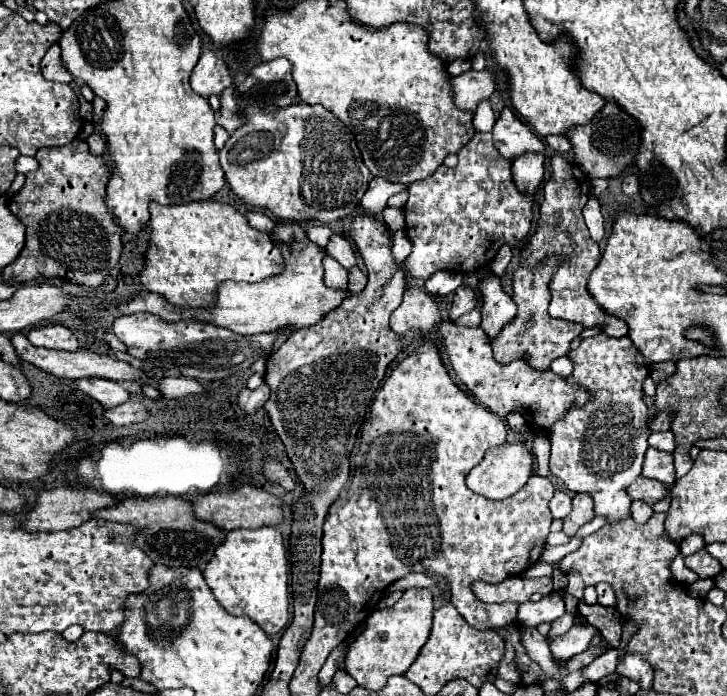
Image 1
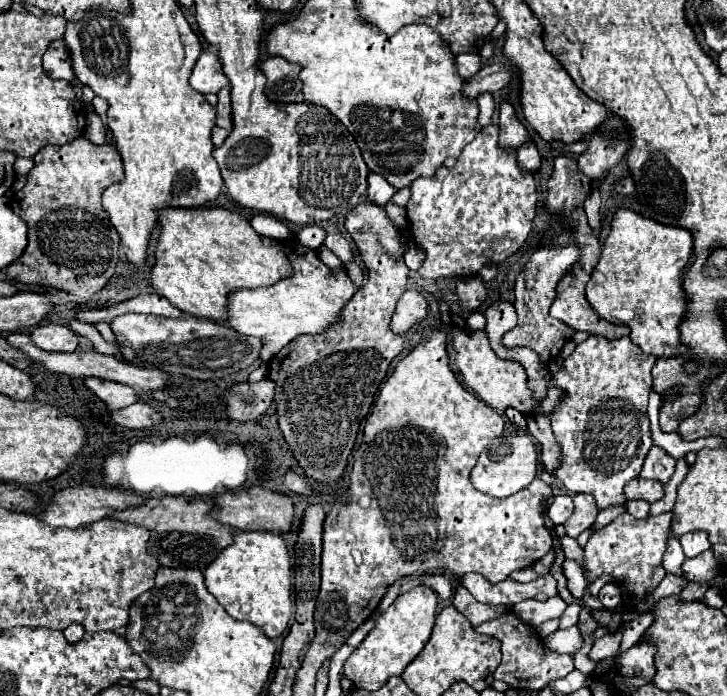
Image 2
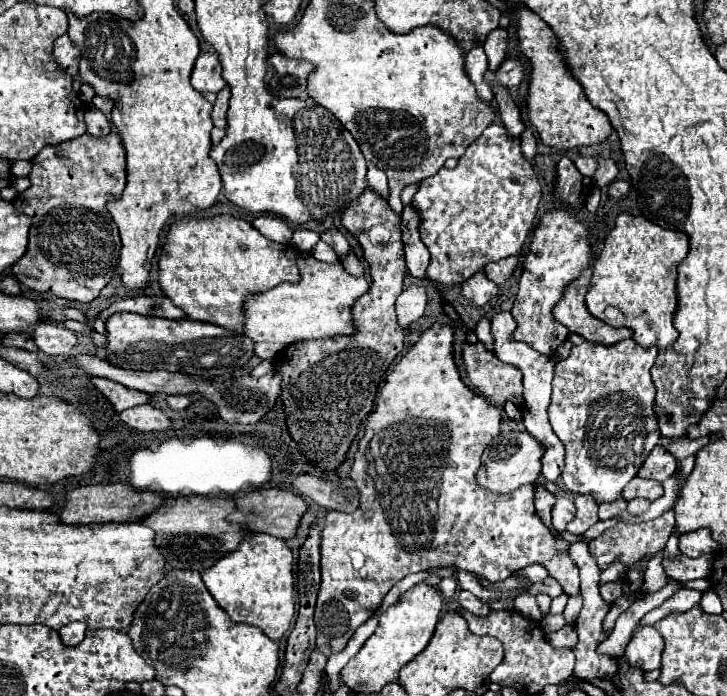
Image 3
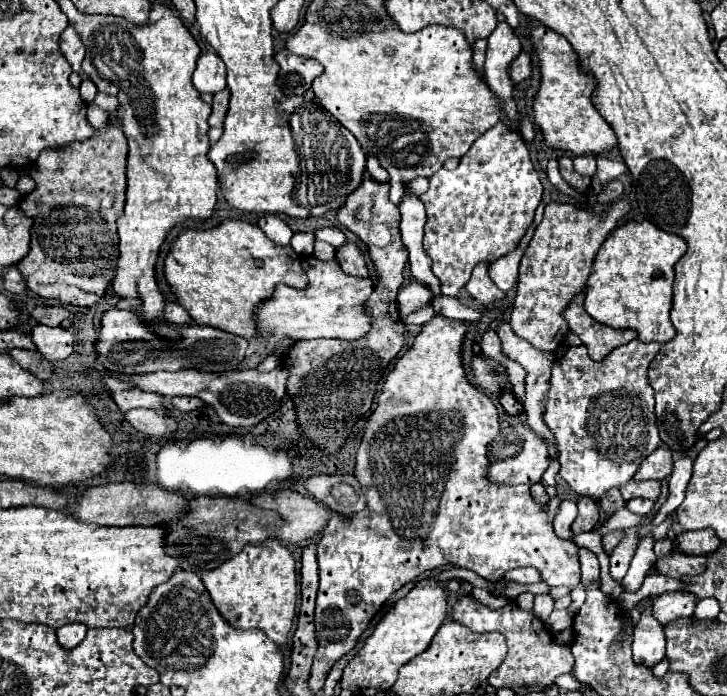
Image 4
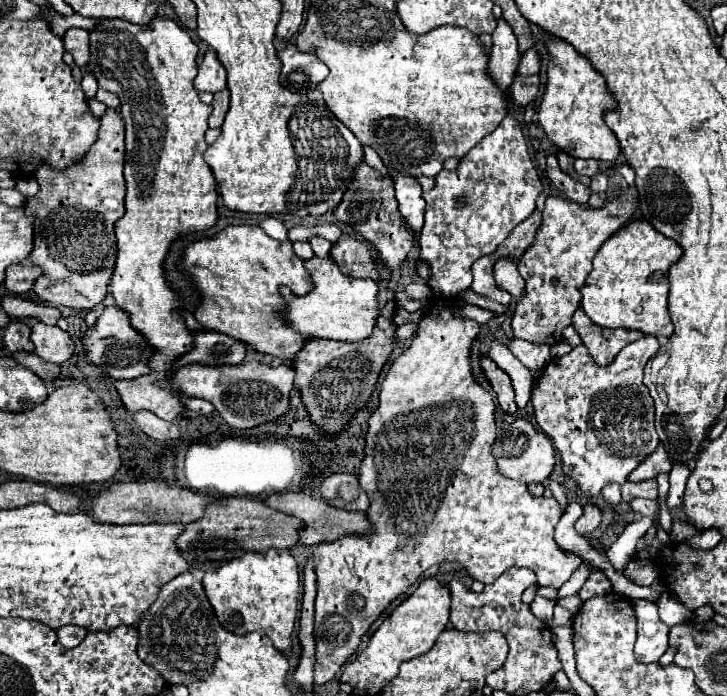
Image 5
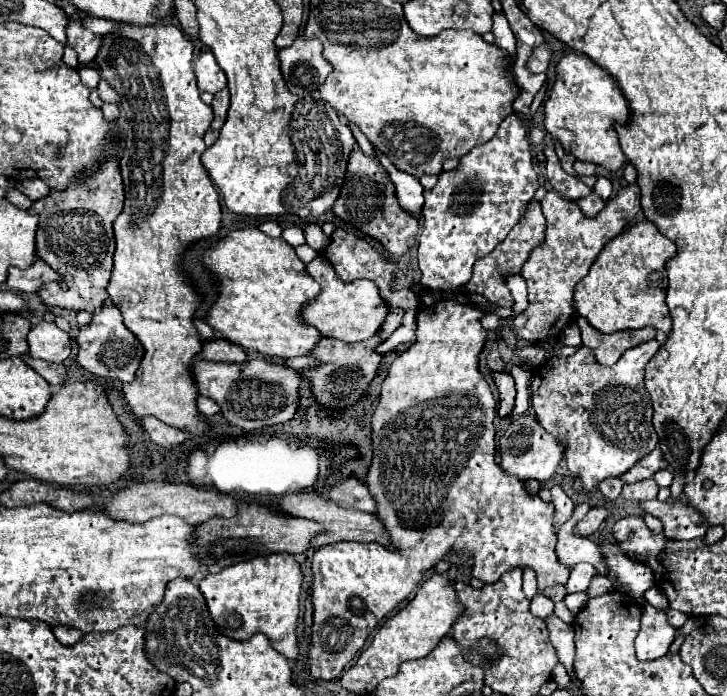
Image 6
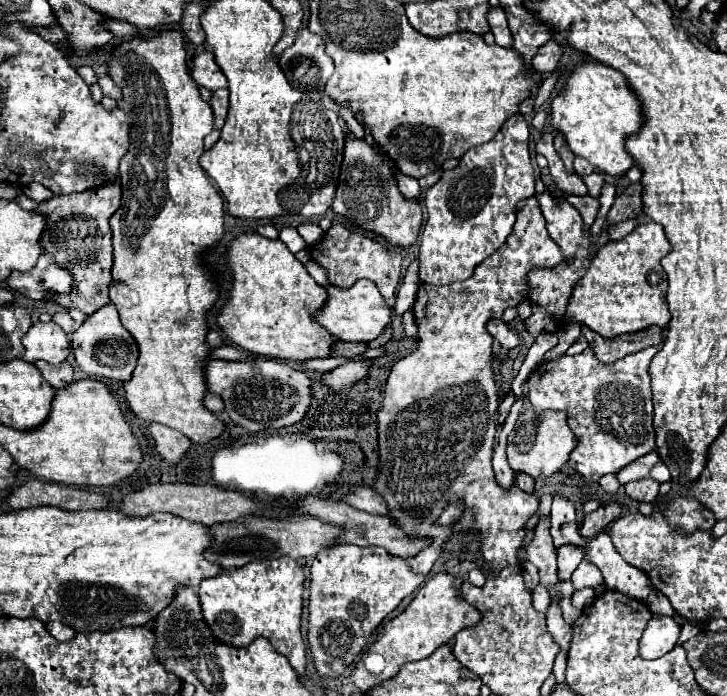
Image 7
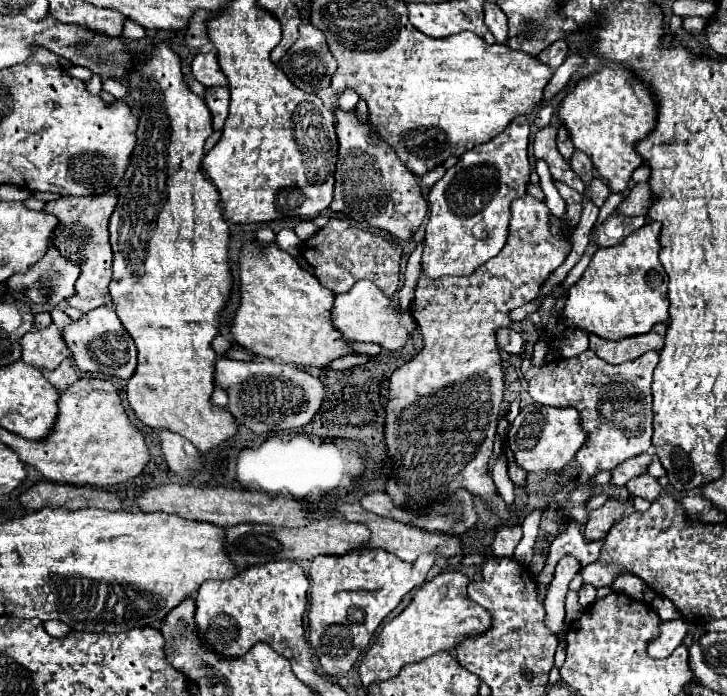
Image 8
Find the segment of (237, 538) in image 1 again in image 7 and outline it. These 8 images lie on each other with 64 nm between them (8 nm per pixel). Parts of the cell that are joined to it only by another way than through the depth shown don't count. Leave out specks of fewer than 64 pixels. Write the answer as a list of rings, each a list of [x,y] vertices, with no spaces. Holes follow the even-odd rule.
[[[290,556],[254,560],[242,568],[220,572],[214,578],[202,580],[198,586],[204,620],[218,640],[232,646],[248,646],[258,636],[268,638],[274,650],[284,654],[298,674],[304,674],[306,646],[300,634],[304,580],[302,566]]]

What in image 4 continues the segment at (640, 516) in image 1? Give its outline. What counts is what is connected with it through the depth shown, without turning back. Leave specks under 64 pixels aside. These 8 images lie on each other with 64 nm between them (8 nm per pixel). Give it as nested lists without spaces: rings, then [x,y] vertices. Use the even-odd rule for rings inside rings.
[[[632,498],[632,500],[626,504],[626,508],[628,508],[630,512],[636,512],[636,514],[646,514],[646,512],[650,512],[650,510],[654,508],[654,504],[652,504],[650,500],[644,500],[644,498]]]

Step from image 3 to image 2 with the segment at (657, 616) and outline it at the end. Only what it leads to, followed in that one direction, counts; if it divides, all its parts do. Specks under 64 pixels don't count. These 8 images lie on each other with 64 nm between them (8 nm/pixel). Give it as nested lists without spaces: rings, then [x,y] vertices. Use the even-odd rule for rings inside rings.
[[[688,582],[688,584],[686,584],[686,588],[684,588],[680,594],[684,594],[684,598],[688,598],[688,600],[702,600],[704,598],[704,594],[706,594],[706,590],[708,590],[708,586],[706,586],[706,584]]]

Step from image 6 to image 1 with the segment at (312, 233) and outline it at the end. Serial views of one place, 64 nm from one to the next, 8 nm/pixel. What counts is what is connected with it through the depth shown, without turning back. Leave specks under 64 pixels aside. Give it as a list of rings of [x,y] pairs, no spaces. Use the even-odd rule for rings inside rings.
[[[326,256],[324,260],[324,284],[336,290],[344,290],[348,288],[348,272],[344,272],[344,268],[340,268],[340,264],[336,264],[332,258]]]

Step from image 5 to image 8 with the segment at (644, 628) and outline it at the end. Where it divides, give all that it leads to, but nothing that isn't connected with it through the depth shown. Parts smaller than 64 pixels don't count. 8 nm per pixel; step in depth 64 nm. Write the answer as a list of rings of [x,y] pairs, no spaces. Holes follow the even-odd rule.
[[[682,618],[660,620],[658,636],[648,640],[648,646],[646,646],[648,656],[650,658],[668,658],[676,650],[676,646],[680,646],[682,638],[686,636],[686,630],[688,630],[688,622],[684,622]]]

